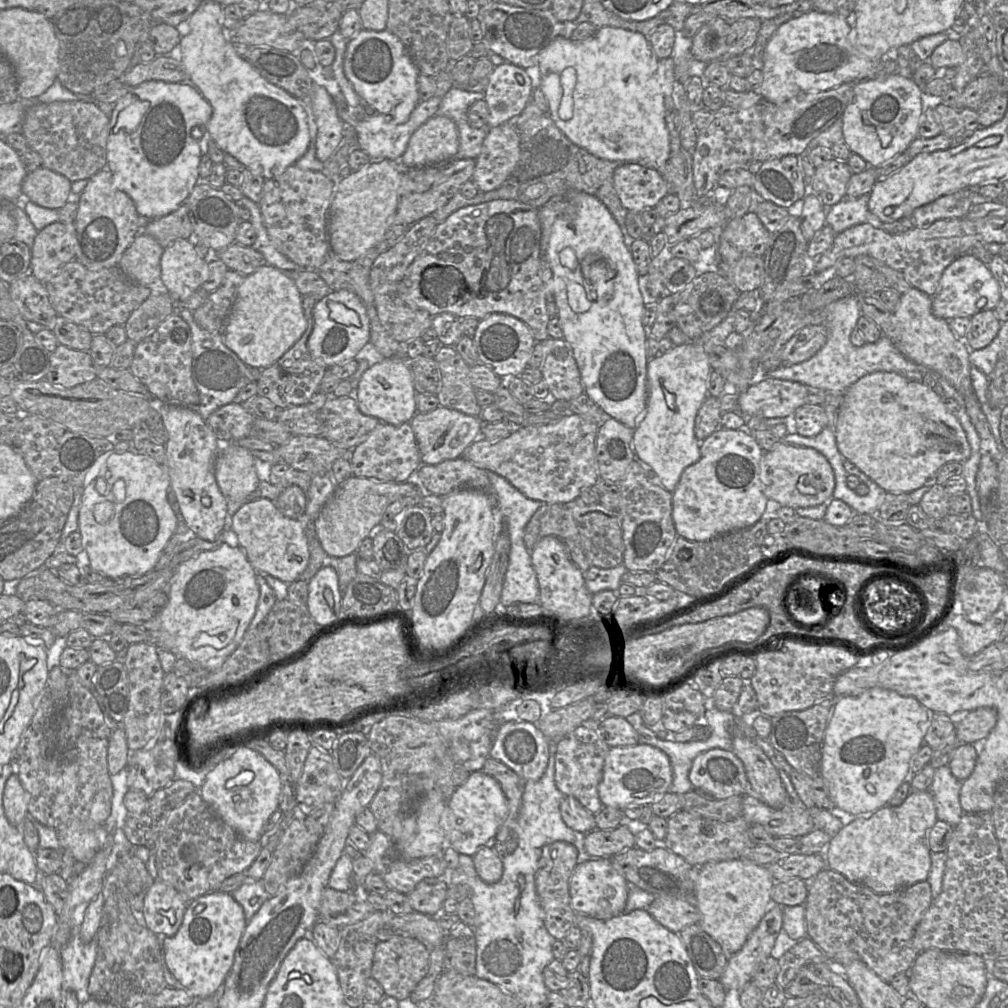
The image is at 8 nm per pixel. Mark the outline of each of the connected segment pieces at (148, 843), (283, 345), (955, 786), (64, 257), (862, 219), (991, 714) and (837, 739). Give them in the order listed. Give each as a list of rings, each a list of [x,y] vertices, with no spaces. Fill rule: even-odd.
[[[174,778],[168,786],[156,790],[148,797],[145,811],[140,815],[129,815],[123,830],[134,846],[145,846],[152,850],[161,831],[162,820],[171,810],[198,788],[190,781]]]
[[[269,264],[244,277],[223,328],[223,341],[248,367],[265,369],[287,352],[304,333],[307,321],[295,282]]]
[[[948,765],[935,769],[932,784],[929,788],[938,820],[955,827],[960,822],[964,812],[960,805],[962,781],[957,779]]]
[[[58,221],[47,225],[37,232],[31,251],[31,273],[46,283],[63,265],[75,260],[75,224]]]
[[[870,193],[859,198],[844,197],[835,205],[826,208],[826,223],[832,227],[835,233],[864,223],[883,228],[884,223],[868,208],[869,198]]]
[[[981,707],[968,712],[957,724],[955,736],[959,742],[972,744],[980,739],[986,739],[997,722],[997,712],[994,708]]]
[[[880,687],[868,689],[858,696],[832,696],[832,715],[824,734],[820,775],[827,784],[834,807],[858,816],[887,806],[912,769],[932,716],[933,712],[916,698]]]

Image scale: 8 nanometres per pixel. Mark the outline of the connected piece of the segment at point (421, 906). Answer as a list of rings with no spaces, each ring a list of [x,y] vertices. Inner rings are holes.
[[[442,875],[422,880],[407,895],[415,912],[434,916],[435,913],[443,908],[447,890],[448,885]]]

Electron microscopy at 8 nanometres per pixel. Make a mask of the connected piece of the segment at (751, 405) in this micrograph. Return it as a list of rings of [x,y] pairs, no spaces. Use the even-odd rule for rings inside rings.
[[[766,377],[747,386],[739,394],[737,406],[747,417],[786,418],[806,405],[807,394],[806,385]]]

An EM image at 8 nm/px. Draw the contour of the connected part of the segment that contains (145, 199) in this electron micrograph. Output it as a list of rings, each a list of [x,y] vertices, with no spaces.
[[[146,81],[131,88],[120,98],[114,106],[109,122],[109,137],[107,140],[107,169],[112,174],[114,187],[125,192],[132,199],[139,215],[150,219],[160,218],[177,210],[188,199],[195,185],[200,181],[199,165],[201,161],[201,148],[199,140],[204,134],[206,125],[211,118],[212,107],[210,103],[190,83],[168,83],[163,81]]]

